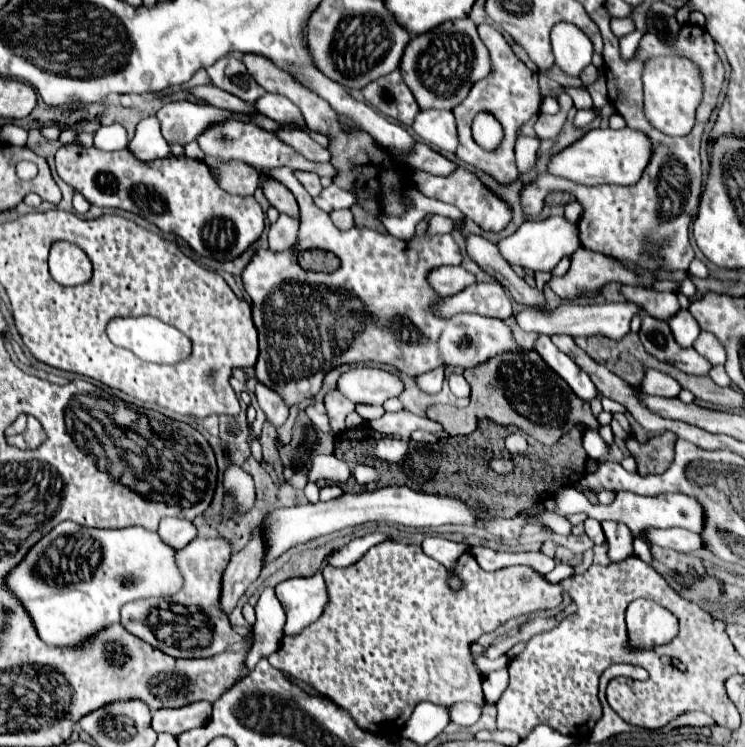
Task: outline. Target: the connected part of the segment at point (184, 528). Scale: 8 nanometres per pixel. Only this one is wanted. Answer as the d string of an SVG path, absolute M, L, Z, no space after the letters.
M165 517L165 519L161 519L161 525L159 525L157 533L171 547L183 549L187 543L191 543L197 537L197 527L193 525L193 521L187 521L187 519Z

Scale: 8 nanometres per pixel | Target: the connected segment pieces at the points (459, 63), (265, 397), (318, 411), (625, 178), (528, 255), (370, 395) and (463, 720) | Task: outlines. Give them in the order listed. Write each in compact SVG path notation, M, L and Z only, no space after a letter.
M467 17L459 21L445 21L433 31L413 37L405 47L399 69L419 109L453 109L467 97L469 89L479 79L489 75L491 63L487 47L477 35L475 23Z
M257 383L255 395L257 395L257 401L259 401L261 409L265 411L265 417L271 419L275 427L279 427L279 425L283 425L287 421L289 407L285 405L285 401L273 389L265 387L263 383Z
M321 401L311 403L305 411L307 411L307 415L309 415L310 422L315 430L333 435L331 425L329 425L329 417L327 417L327 411L325 411L325 405Z
M591 129L585 137L551 157L549 161L549 173L567 177L581 185L633 185L641 179L641 173L645 171L649 159L651 159L651 139L635 129Z
M547 217L539 221L525 221L513 235L499 241L497 247L503 259L507 259L511 265L527 267L531 271L551 271L561 261L561 257L573 255L581 247L577 233L577 225L565 217Z
M371 367L349 369L339 377L337 387L353 403L369 403L369 405L383 405L383 401L399 397L405 389L399 375L387 369L371 369Z
M457 703L449 707L449 721L459 727L471 727L481 717L481 709L473 703Z

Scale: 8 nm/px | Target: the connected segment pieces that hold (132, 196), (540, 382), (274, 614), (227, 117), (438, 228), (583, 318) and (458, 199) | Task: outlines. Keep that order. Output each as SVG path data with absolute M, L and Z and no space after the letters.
M63 145L57 151L55 169L91 205L125 209L155 223L161 231L171 233L173 229L193 251L211 259L235 259L263 233L263 211L255 197L225 193L211 179L203 161L185 155L139 161L129 149L101 151L97 147Z
M507 351L507 353L499 353L491 359L487 359L487 363L481 363L477 367L469 367L463 373L471 385L471 403L465 408L456 408L449 405L437 404L427 409L427 417L441 423L447 435L469 435L477 421L481 417L493 419L499 425L515 425L519 427L523 433L527 433L529 437L541 441L543 445L553 445L559 441L561 435L565 435L573 425L583 423L585 429L599 429L599 421L593 417L589 403L585 403L583 399L579 399L577 395L573 395L571 387L541 359L541 355L537 351Z
M265 587L259 603L255 605L255 623L253 623L253 635L255 641L251 645L251 651L247 655L247 669L251 671L255 663L261 657L269 657L279 649L279 643L283 639L283 625L285 625L285 611L273 591L273 587Z
M177 101L177 103L167 103L163 105L159 111L157 111L157 119L161 121L161 133L165 137L167 143L177 143L177 145L187 145L191 141L197 141L199 135L203 135L209 127L213 125L219 125L219 123L225 123L225 121L231 121L231 119L241 119L245 123L253 123L269 133L277 133L279 129L283 129L283 125L271 121L269 117L265 115L245 115L245 113L233 113L233 111L225 111L225 109L219 109L219 107L213 107L213 105L203 105L203 103L191 103L191 101Z
M433 215L429 219L429 233L451 233L455 229L455 223L453 219L447 219L447 217L441 217L441 215Z
M631 301L623 303L603 303L603 305L577 305L563 303L555 311L543 311L535 307L527 307L517 313L517 325L527 333L539 335L605 335L609 339L621 339L629 333L629 321L633 315L639 315L641 307Z
M457 167L451 175L445 175L445 177L435 177L435 175L429 175L425 171L413 171L413 185L423 195L427 195L431 199L439 199L443 203L451 203L451 205L459 207L465 213L465 217L473 219L483 231L499 233L511 221L511 209L509 209L509 205L505 201L501 201L495 193L491 193L471 171L467 171L463 167Z

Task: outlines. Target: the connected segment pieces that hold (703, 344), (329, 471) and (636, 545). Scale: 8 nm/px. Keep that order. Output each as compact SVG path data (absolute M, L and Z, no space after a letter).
M701 331L699 337L693 343L693 349L703 355L711 365L723 365L725 363L725 347L719 343L715 335L709 335L707 331Z
M315 455L313 467L309 471L309 481L319 481L319 479L347 481L349 475L351 475L349 467L341 463L335 455Z
M635 539L633 541L633 555L639 557L641 561L645 561L645 563L651 563L653 561L651 559L651 553L649 553L649 545L645 541L641 541L641 539Z

